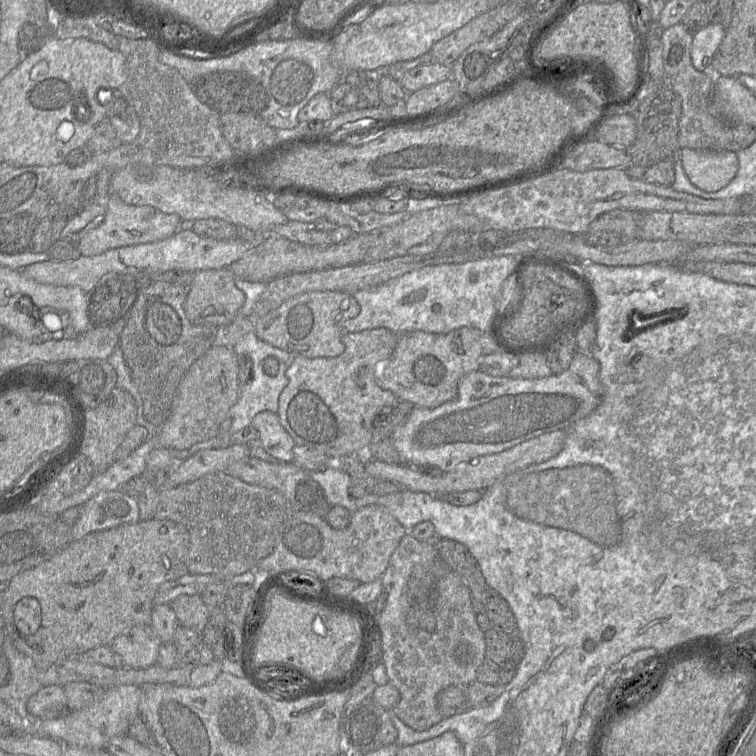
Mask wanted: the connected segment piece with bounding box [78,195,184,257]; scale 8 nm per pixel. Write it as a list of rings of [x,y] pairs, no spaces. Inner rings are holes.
[[[110,195],[104,222],[84,235],[78,241],[78,247],[82,256],[97,256],[110,249],[167,239],[183,226],[184,223],[177,214],[164,213],[148,205],[129,205],[118,196]]]

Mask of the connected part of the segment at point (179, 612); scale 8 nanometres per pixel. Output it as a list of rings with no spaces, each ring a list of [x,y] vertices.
[[[181,594],[170,602],[179,623],[201,632],[209,619],[209,608],[200,595]]]

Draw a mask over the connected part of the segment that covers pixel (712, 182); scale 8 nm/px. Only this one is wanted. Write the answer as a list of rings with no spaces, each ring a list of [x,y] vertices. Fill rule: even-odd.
[[[680,149],[680,159],[690,182],[705,192],[717,192],[736,176],[739,161],[736,152]]]

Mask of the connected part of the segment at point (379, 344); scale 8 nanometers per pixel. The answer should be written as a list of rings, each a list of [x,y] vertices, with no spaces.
[[[373,328],[361,332],[346,332],[342,337],[344,352],[337,357],[308,358],[293,355],[287,369],[288,384],[279,397],[278,416],[283,427],[296,445],[315,448],[331,459],[342,459],[364,452],[373,436],[374,421],[388,408],[394,408],[399,399],[389,390],[381,388],[375,380],[375,369],[392,355],[399,335],[386,328]]]

